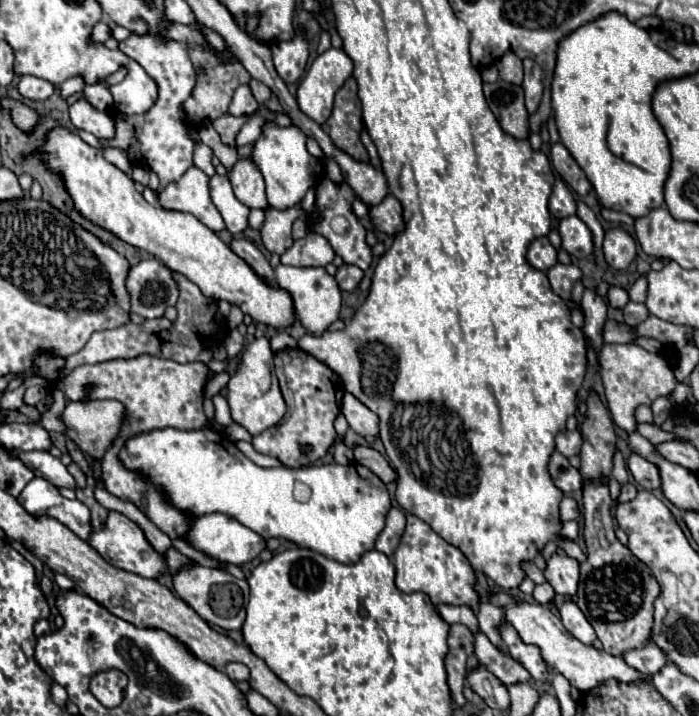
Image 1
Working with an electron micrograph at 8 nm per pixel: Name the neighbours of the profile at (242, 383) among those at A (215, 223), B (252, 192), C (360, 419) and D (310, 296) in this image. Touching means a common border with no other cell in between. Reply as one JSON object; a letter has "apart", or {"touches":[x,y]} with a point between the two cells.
{"A":"apart","B":"apart","C":"apart","D":"apart"}

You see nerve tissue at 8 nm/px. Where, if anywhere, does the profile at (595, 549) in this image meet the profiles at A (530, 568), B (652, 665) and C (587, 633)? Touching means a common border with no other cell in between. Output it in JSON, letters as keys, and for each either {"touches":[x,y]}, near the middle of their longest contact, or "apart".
{"A":"apart","B":{"touches":[635,648]},"C":{"touches":[586,619]}}

